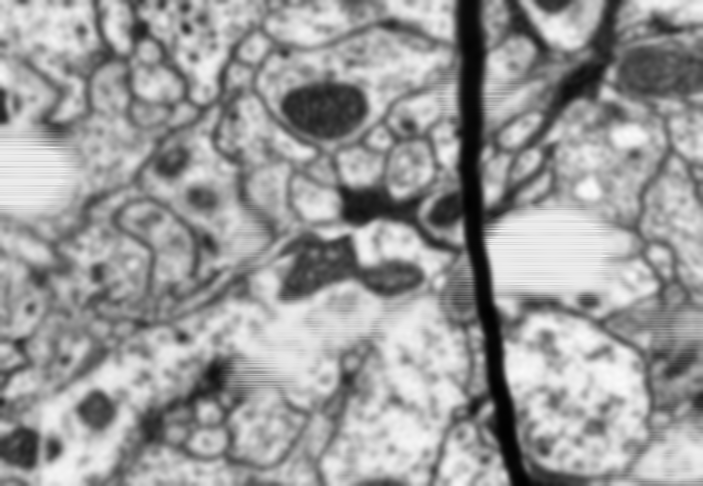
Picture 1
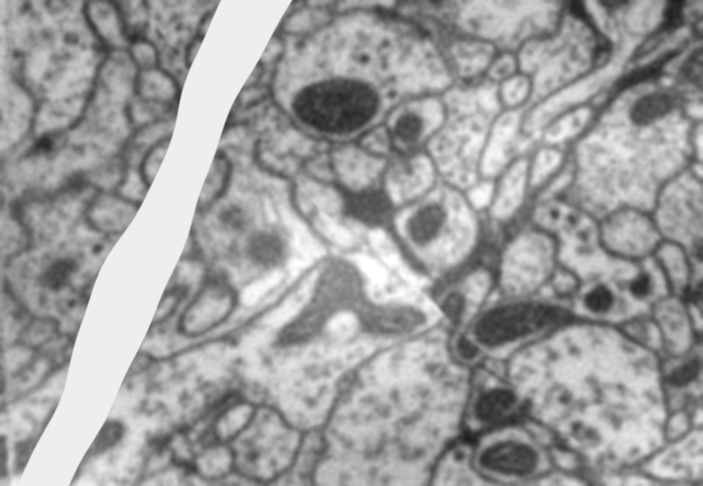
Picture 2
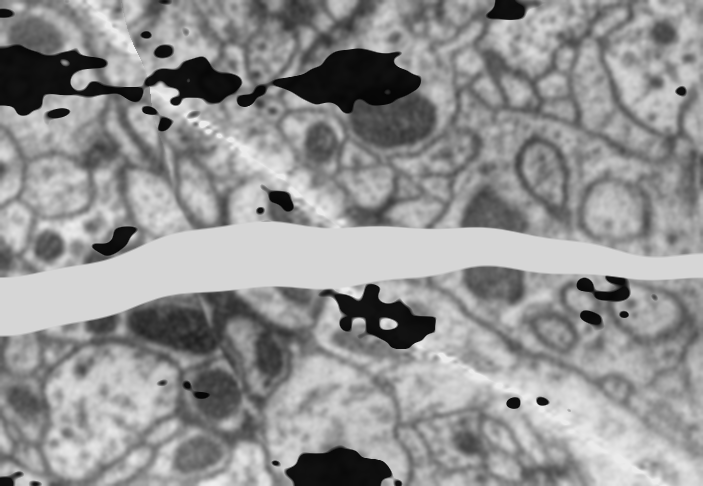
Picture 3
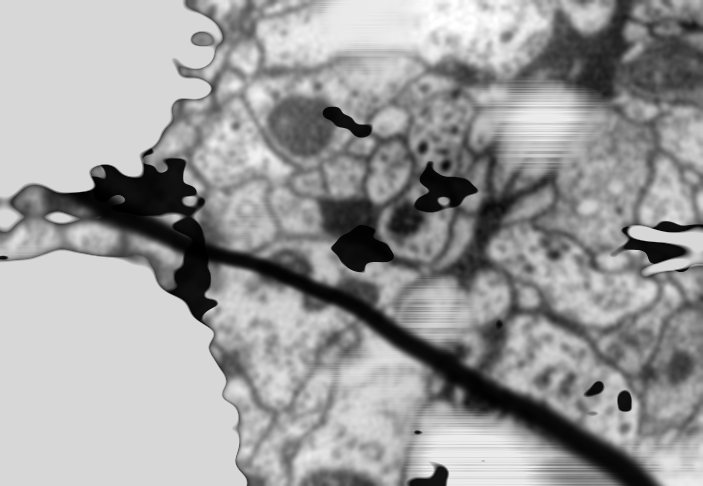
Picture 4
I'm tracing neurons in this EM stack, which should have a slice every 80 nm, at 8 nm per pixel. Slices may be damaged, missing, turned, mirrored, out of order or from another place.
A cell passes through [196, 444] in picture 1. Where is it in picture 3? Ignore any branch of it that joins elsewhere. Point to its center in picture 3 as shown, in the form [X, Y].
[504, 467]

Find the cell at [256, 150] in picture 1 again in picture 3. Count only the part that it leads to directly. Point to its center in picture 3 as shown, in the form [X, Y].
[443, 157]

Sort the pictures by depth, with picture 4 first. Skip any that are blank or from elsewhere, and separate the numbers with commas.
4, 1, 2, 3

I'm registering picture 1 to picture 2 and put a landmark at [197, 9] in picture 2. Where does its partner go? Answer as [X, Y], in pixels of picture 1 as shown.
[231, 36]

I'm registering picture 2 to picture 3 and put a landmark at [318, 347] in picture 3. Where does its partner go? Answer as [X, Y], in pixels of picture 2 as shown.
[424, 334]

